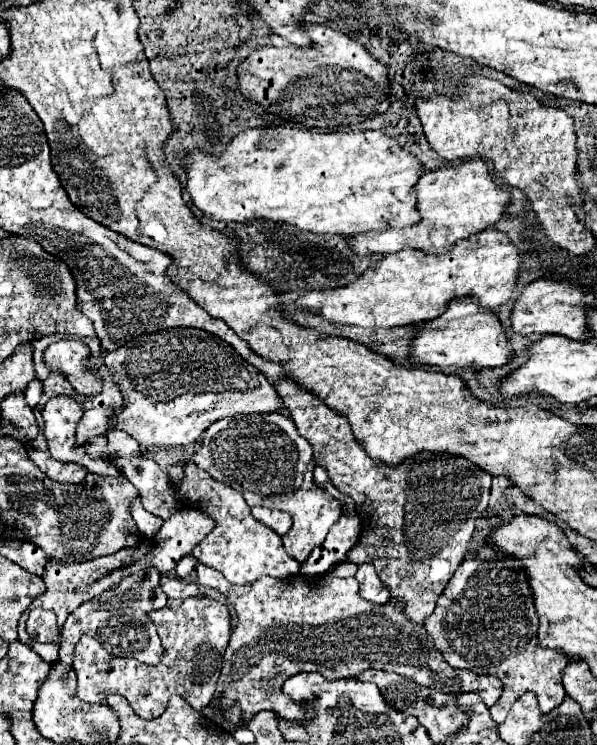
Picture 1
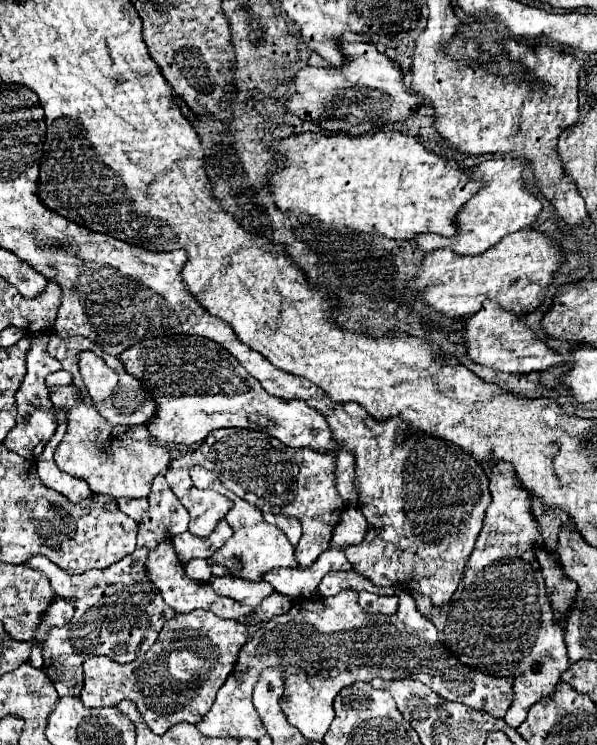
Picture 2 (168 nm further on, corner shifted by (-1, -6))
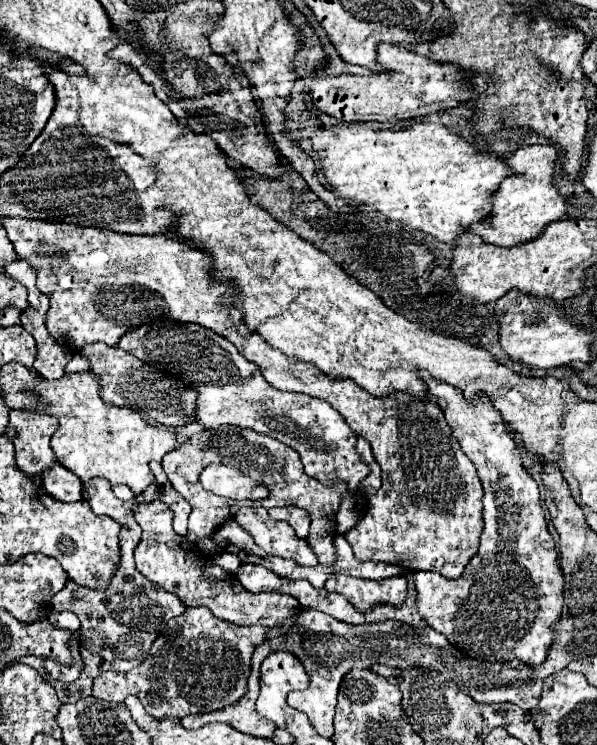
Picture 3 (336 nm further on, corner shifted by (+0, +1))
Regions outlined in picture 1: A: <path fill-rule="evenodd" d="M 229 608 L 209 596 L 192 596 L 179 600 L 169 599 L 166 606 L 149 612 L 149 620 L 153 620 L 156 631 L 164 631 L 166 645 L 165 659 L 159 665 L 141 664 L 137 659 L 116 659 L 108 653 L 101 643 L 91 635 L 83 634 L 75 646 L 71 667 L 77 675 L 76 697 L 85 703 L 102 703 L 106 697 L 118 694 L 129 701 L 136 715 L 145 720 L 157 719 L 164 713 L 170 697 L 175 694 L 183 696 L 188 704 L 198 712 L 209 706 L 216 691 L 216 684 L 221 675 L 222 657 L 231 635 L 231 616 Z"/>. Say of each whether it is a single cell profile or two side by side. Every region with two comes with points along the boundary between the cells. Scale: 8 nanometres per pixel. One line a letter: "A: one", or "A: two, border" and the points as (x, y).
A: one

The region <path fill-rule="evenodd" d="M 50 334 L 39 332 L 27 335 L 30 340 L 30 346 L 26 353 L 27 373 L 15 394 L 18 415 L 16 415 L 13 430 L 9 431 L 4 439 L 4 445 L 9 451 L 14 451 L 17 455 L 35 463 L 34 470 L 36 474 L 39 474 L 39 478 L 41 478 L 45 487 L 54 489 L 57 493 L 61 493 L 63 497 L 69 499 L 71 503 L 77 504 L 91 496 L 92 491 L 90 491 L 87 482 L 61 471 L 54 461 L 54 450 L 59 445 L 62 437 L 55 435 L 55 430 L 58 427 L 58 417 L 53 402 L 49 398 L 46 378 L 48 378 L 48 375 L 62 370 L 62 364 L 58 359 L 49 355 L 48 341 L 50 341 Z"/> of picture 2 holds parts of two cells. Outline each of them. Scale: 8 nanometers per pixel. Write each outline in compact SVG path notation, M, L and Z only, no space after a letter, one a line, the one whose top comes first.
M46 332L28 334L30 346L26 353L26 370L27 373L19 389L15 394L18 415L13 430L9 431L4 439L4 445L9 451L14 451L29 461L36 462L37 458L42 455L47 443L52 439L55 430L58 427L58 417L49 398L49 389L46 387L46 378L48 375L62 370L62 364L58 359L49 355L48 341L50 334Z
M53 435L52 439L47 443L42 455L35 462L35 472L39 474L41 482L45 487L54 489L57 493L61 493L63 497L69 499L71 503L79 503L91 496L92 491L87 482L82 479L72 477L59 469L54 461L54 450L59 445L62 437Z

